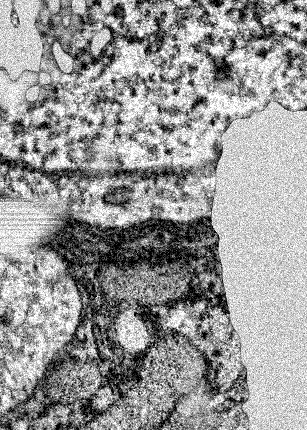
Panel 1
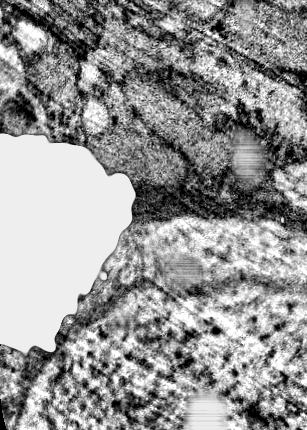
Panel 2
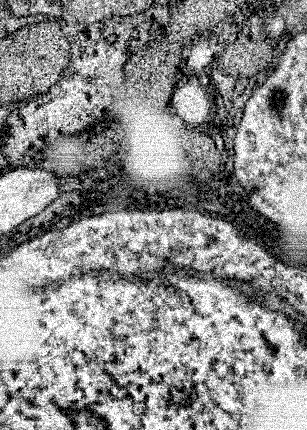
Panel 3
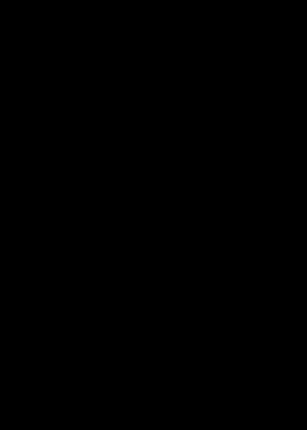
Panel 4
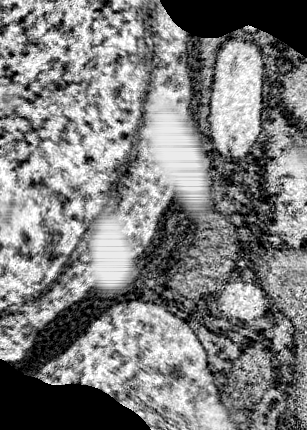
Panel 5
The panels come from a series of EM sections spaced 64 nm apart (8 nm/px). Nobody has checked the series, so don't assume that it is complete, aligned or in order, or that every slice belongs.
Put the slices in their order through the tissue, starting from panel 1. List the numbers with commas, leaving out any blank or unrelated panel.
1, 5, 3, 2

